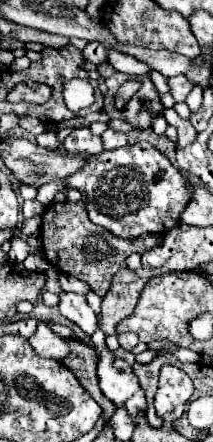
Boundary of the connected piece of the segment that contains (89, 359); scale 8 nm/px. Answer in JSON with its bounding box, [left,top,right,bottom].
[63,341,115,419]

